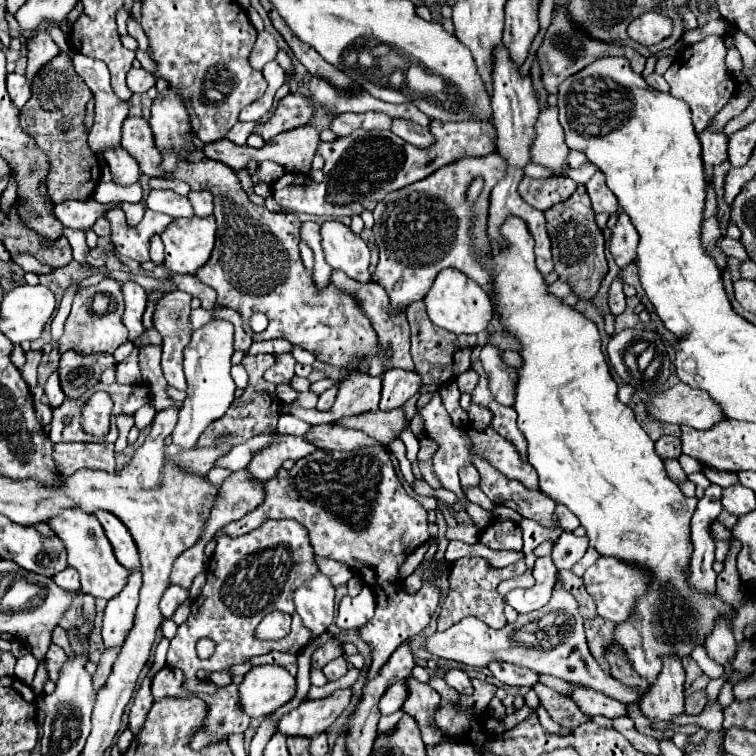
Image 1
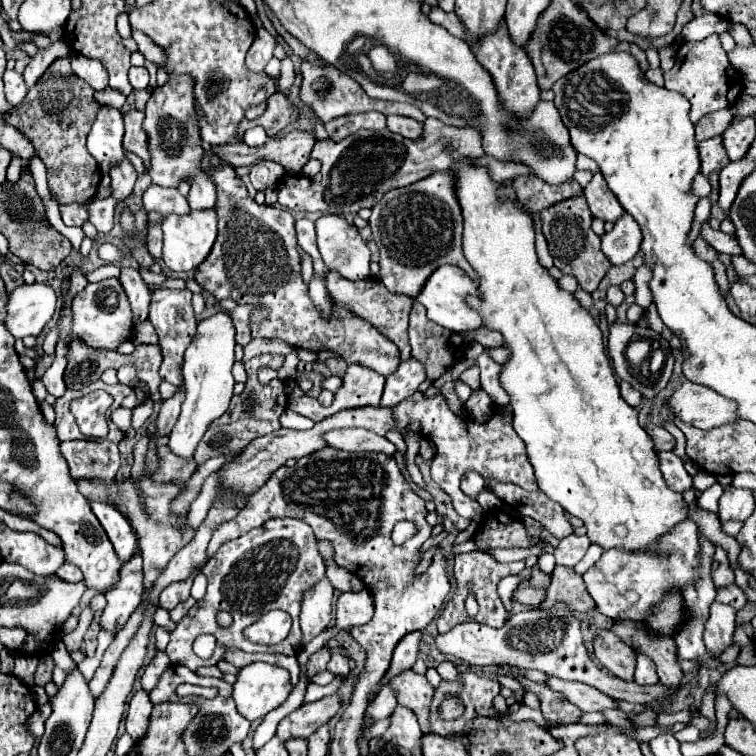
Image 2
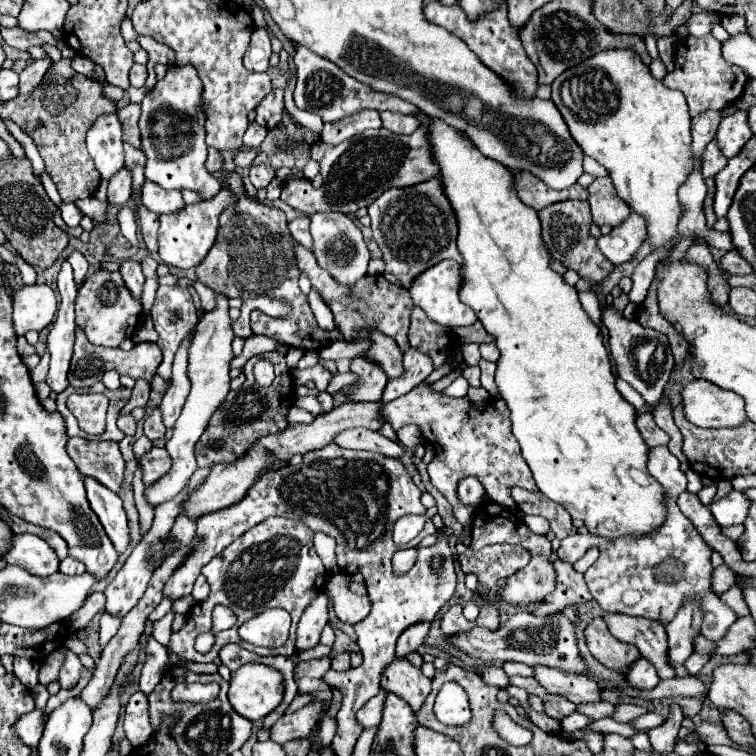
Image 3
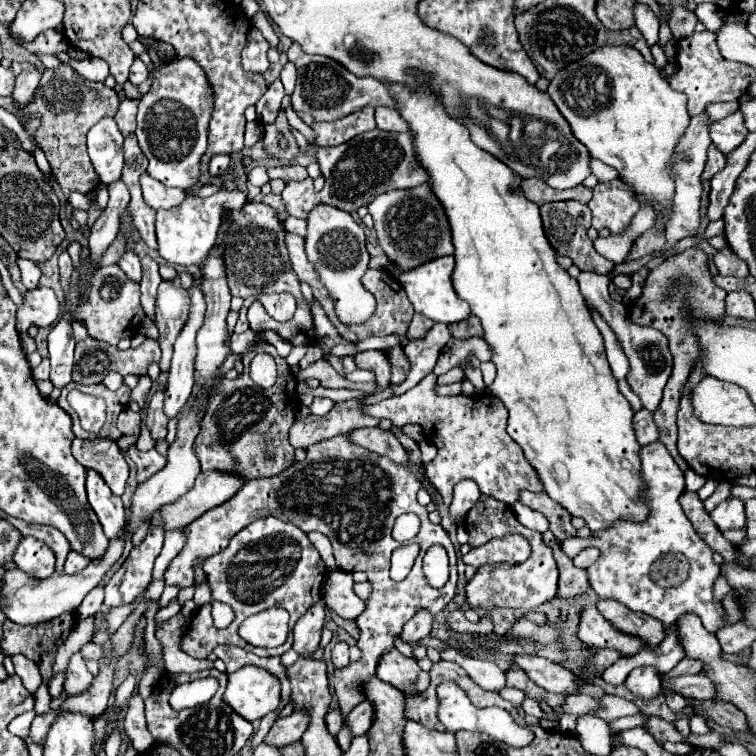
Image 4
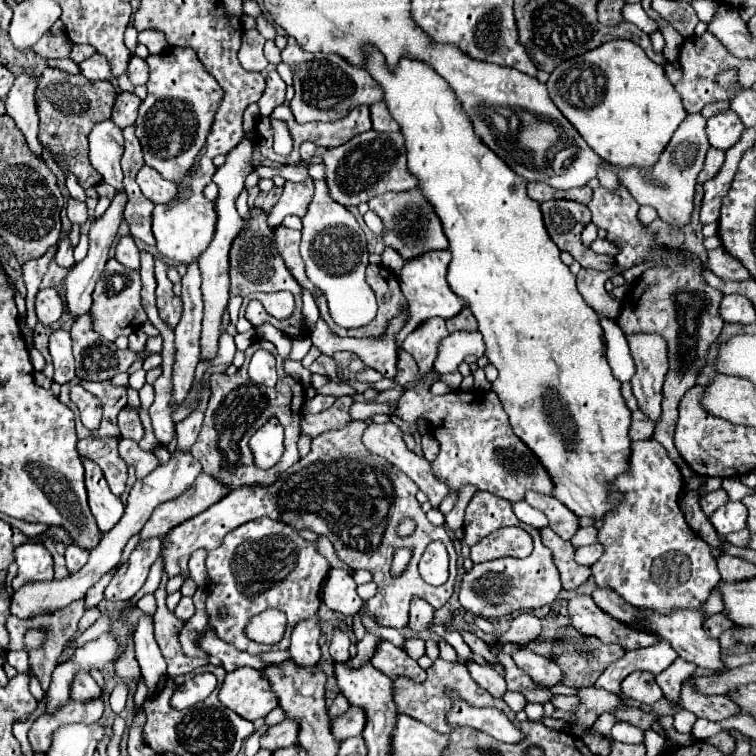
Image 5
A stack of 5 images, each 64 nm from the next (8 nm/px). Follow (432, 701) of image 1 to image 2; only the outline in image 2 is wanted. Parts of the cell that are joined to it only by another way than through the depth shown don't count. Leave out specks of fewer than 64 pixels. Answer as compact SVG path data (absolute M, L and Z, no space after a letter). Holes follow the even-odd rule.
M412 670L402 672L400 676L392 678L388 682L388 686L392 686L398 692L398 704L410 708L420 722L422 732L432 732L430 722L428 722L428 714L430 714L430 700L434 698L434 688L428 684L426 676L414 674Z

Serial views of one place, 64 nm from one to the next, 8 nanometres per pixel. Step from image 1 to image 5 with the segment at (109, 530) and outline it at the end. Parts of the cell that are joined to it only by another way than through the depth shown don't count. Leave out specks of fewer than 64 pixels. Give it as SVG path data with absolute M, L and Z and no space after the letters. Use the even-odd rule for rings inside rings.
M84 460L84 468L86 468L86 490L90 510L96 516L98 528L102 532L108 532L124 516L124 504L118 496L110 492L106 478L96 462Z

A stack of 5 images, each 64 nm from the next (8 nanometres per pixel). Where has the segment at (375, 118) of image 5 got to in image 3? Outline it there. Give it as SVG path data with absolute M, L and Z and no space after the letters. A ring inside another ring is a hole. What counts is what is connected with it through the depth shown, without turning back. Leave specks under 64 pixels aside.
M380 112L380 118L382 118L384 128L388 128L396 134L412 134L420 126L418 118L396 114L396 112Z

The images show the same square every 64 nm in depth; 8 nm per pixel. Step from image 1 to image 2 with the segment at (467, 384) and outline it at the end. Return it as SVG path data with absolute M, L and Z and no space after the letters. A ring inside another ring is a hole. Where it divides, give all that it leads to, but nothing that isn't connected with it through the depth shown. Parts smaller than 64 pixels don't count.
M472 366L472 368L464 370L460 374L460 382L468 384L472 390L478 390L480 388L480 370L478 370L478 366Z

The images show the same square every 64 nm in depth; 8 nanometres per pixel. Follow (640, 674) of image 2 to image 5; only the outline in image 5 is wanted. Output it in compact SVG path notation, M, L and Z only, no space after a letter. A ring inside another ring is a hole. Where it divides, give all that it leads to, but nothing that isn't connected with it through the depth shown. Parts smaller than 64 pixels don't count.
M632 672L622 682L622 692L642 704L654 704L662 698L662 690L654 680L652 672Z

